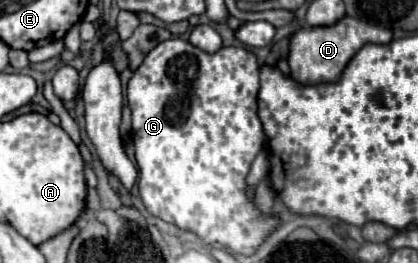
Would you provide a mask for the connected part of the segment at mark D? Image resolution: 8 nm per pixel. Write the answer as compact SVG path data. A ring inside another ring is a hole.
M342 17L338 23L324 27L302 27L290 37L290 53L288 53L290 73L300 83L338 81L346 63L364 43L388 43L390 39L392 39L390 29L382 29L354 17Z

